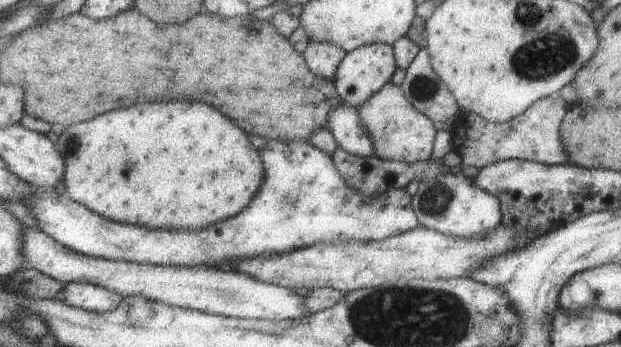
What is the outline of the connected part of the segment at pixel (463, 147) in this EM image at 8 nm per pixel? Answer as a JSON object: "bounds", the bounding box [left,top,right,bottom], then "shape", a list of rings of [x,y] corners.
{"bounds":[450,97,569,168],"shape":[[[542,97],[525,108],[519,115],[512,117],[503,123],[491,123],[479,117],[476,113],[466,112],[452,124],[450,137],[452,139],[452,151],[458,153],[461,158],[460,167],[473,165],[482,168],[490,163],[501,160],[529,160],[542,164],[567,164],[567,154],[560,142],[559,126],[564,113],[569,109],[568,103],[561,98],[552,99]]]}

